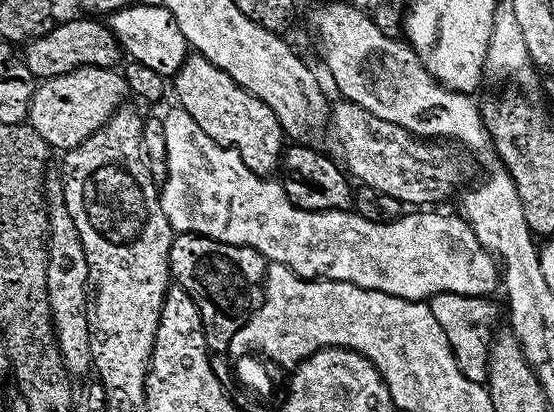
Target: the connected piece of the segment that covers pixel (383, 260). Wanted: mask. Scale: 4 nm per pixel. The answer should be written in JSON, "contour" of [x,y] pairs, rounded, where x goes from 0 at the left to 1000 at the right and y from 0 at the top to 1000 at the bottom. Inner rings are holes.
{"contour":[[[327,262],[314,265],[292,279],[301,432],[287,464],[287,493],[310,561],[325,568],[366,568],[384,583],[448,597],[473,617],[484,636],[514,641],[543,675],[628,684],[632,694],[695,709],[702,718],[724,718],[740,733],[776,728],[789,714],[843,714],[850,723],[861,723],[884,716],[884,704],[903,692],[904,655],[895,629],[865,609],[866,592],[850,558],[848,539],[827,517],[735,515],[708,539],[675,539],[659,534],[634,510],[540,510],[525,493],[522,476],[514,476],[502,439],[458,422],[439,396],[428,367],[392,350],[377,330],[370,330],[370,320],[356,311],[356,291],[348,291],[341,272]]]}

